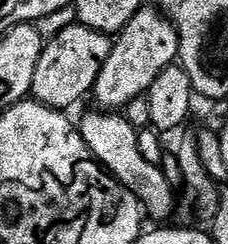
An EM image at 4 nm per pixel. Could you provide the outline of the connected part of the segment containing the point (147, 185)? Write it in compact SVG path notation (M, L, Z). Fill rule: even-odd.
M95 112L78 119L79 134L91 149L91 157L122 186L127 186L133 196L143 205L146 217L167 218L175 210L175 194L171 191L171 182L163 175L163 166L146 162L139 147L140 131L128 124L126 117L119 112Z

